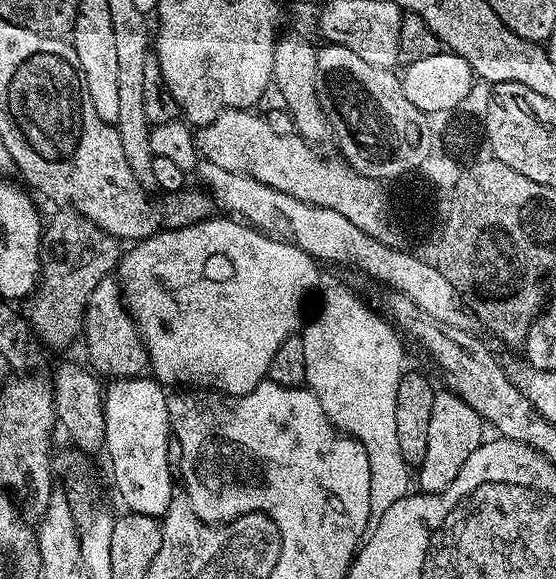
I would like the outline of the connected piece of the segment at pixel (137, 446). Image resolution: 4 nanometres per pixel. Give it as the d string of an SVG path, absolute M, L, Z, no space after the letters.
M133 376L131 380L111 379L104 388L104 430L106 431L105 455L110 455L110 472L114 475L114 488L129 511L165 516L172 498L176 495L175 477L168 470L168 442L172 437L168 414L168 392L157 379L146 380Z

